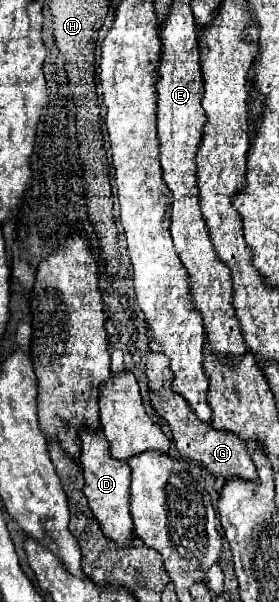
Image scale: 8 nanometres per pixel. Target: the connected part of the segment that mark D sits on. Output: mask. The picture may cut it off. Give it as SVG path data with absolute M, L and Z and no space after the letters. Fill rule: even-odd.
M80 429L82 453L80 465L84 471L84 495L90 503L94 517L100 521L104 535L116 545L128 545L134 535L134 525L130 519L130 465L126 461L116 461L108 453L108 439L100 429Z

